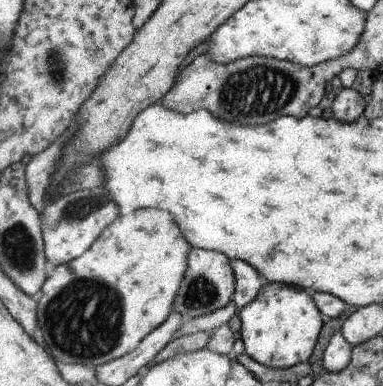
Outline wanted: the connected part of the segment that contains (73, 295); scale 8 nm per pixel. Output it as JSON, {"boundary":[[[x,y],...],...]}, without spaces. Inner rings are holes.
{"boundary":[[[153,206],[137,208],[129,214],[123,214],[121,208],[119,211],[117,219],[77,260],[56,266],[52,276],[44,280],[37,296],[36,319],[49,352],[57,363],[101,367],[139,348],[142,340],[161,327],[174,310],[175,299],[186,278],[187,254],[191,244],[183,238],[183,232],[171,212],[155,210]]]}

